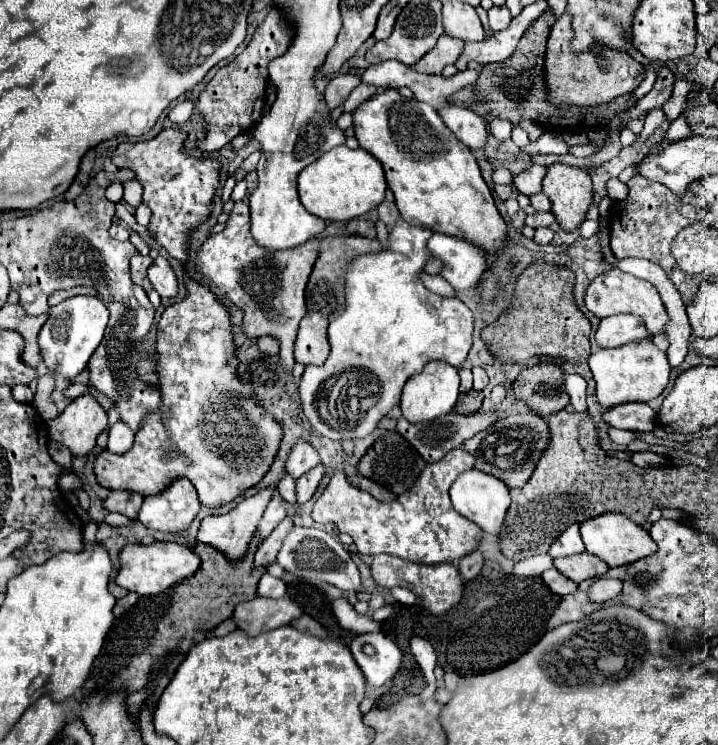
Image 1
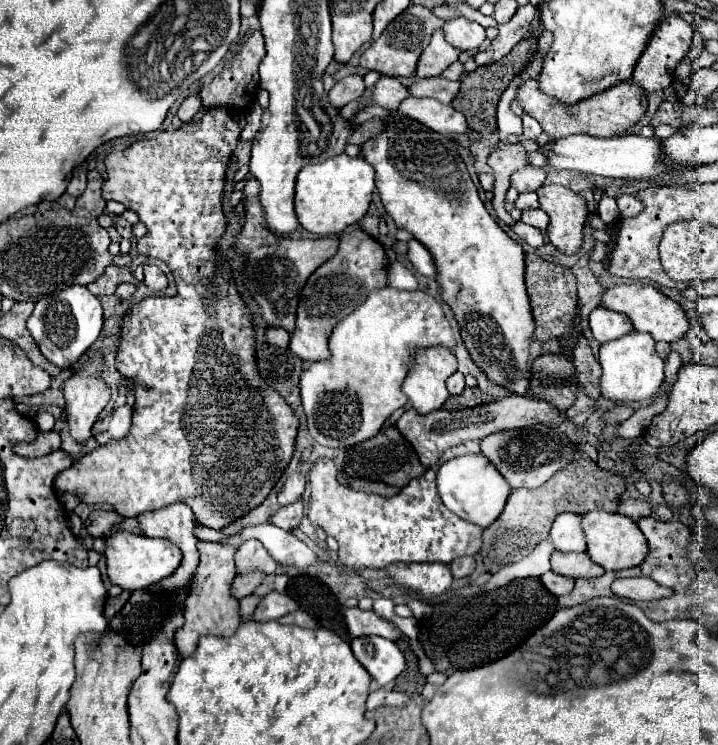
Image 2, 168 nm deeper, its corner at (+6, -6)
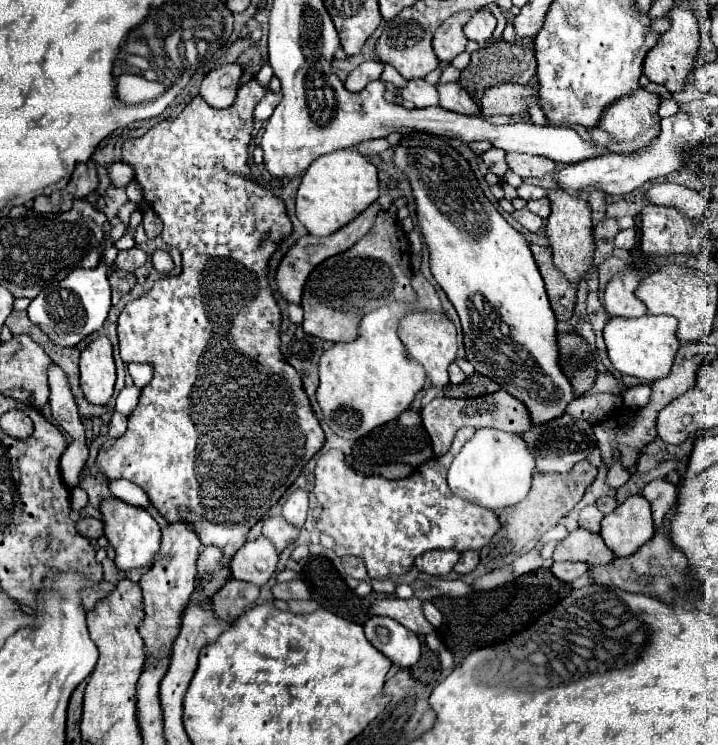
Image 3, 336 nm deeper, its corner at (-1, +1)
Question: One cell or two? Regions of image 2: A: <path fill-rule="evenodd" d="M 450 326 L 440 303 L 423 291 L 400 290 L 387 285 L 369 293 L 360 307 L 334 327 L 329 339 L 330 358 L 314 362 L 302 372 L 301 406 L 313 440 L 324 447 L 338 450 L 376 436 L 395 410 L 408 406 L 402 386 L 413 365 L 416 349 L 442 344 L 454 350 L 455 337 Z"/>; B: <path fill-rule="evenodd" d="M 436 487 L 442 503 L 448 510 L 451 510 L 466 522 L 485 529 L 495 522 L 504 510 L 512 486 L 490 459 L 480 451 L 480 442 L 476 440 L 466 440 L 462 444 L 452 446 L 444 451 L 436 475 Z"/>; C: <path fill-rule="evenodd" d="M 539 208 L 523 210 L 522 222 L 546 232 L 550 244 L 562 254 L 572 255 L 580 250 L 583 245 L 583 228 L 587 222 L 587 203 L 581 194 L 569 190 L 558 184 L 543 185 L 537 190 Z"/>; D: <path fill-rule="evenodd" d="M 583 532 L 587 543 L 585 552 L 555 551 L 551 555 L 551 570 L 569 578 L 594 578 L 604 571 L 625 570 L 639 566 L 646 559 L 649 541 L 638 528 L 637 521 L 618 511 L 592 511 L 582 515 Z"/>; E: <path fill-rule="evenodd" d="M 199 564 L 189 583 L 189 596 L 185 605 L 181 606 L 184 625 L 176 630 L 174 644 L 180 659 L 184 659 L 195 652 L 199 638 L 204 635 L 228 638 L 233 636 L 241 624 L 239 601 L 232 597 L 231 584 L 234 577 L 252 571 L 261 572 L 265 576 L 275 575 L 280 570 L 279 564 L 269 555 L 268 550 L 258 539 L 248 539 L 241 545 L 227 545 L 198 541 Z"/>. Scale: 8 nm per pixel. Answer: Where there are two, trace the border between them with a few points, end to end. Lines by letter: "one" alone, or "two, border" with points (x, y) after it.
A: one
B: two, border (479, 451), (449, 457), (441, 462)
C: two, border (539, 208), (548, 217), (545, 231)
D: two, border (587, 550), (589, 557), (604, 570)
E: two, border (238, 546), (235, 549), (234, 555), (237, 574)

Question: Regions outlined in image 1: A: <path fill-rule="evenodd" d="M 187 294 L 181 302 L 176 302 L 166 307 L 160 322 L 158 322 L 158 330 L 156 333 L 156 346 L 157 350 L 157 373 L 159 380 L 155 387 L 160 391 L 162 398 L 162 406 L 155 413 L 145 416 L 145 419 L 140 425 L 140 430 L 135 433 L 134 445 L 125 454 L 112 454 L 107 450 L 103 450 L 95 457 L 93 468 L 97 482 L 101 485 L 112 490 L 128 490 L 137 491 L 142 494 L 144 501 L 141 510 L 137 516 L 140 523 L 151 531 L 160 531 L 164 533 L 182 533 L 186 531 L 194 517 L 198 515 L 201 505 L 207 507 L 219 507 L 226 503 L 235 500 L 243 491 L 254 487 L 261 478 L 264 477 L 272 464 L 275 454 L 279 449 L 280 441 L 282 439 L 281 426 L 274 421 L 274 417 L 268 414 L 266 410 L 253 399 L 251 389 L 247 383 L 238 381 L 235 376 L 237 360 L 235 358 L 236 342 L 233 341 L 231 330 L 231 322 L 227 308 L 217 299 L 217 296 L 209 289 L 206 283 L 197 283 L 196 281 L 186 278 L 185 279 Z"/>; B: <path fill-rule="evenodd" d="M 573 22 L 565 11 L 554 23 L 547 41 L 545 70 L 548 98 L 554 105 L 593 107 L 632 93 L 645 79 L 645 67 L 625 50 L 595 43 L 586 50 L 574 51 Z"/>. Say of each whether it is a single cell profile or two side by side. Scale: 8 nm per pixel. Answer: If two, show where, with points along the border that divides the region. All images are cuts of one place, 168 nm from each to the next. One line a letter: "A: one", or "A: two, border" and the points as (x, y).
A: two, border (145, 497), (152, 493), (157, 493), (174, 478), (183, 476), (194, 486), (201, 504)
B: one

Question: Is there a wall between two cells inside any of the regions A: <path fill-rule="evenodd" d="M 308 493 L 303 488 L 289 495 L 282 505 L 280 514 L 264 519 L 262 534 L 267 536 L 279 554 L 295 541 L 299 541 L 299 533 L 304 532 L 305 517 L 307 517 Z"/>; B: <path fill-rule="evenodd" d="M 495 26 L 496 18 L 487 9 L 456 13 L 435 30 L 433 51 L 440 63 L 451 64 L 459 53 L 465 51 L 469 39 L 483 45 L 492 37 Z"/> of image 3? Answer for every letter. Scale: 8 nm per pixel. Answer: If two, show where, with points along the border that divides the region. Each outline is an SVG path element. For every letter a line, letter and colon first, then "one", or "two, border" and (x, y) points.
A: two, border (279, 514), (291, 523), (303, 527)
B: two, border (472, 12), (462, 29), (467, 40)

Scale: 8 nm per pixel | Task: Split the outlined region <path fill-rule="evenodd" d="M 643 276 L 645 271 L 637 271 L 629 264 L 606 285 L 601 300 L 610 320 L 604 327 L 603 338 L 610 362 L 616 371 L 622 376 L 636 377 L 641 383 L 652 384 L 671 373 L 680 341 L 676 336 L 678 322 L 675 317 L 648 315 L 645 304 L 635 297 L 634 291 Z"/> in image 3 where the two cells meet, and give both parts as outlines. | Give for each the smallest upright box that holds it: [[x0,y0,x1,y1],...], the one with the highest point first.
[[601,264,647,318],[603,315,680,384]]

